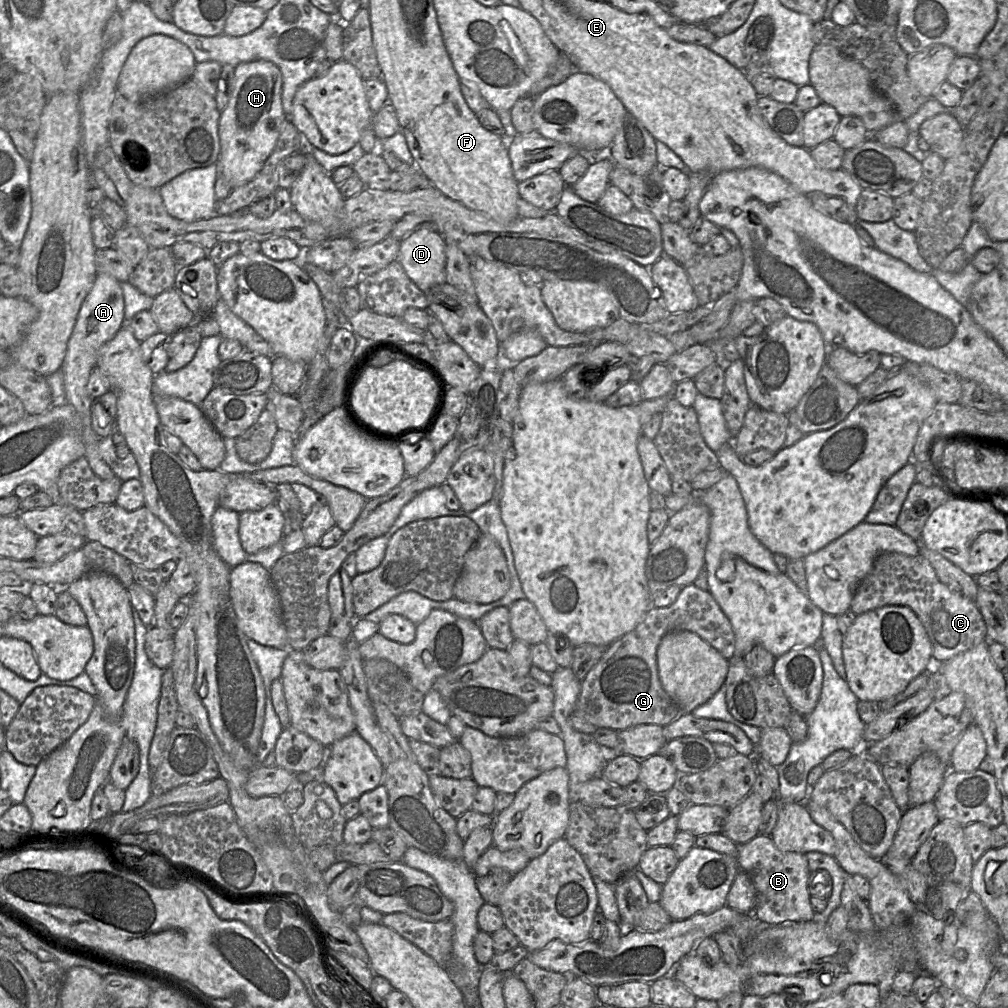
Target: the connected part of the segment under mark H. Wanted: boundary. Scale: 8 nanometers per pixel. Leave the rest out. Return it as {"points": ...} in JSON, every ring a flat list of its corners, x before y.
{"points":[[253,60,242,62,235,67,234,89,219,119,220,155,217,162,218,174,232,189,252,180,272,153,281,133,281,123,287,118,282,108,281,94,282,75,274,63,267,60]]}

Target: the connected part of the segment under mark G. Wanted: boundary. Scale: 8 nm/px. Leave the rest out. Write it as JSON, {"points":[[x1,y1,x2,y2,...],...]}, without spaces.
{"points":[[694,584,681,588,677,600,668,607,652,606,629,633,615,640,581,681,575,713,597,728,625,730,640,724,668,725,682,713,662,687,657,667,657,649,662,638,675,630,696,633,727,660,735,655,735,633,728,617,712,594]]}

